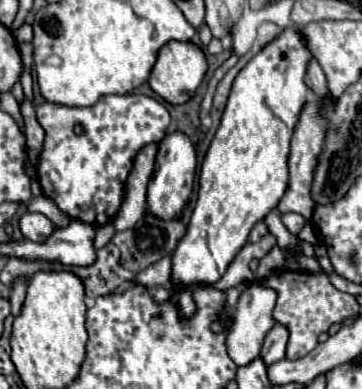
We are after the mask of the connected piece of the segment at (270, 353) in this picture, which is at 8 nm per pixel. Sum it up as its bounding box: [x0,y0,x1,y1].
[260,323,290,365]

